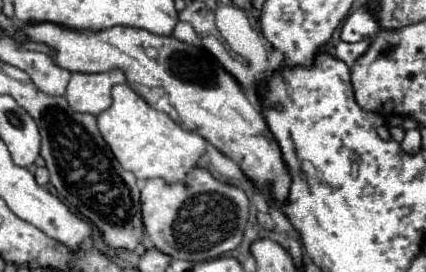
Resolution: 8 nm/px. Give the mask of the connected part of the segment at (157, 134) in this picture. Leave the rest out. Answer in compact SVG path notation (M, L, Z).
M129 84L113 86L113 104L97 116L97 126L117 162L139 180L163 178L165 182L179 182L197 164L207 146L199 134L183 130L167 114L153 110Z

